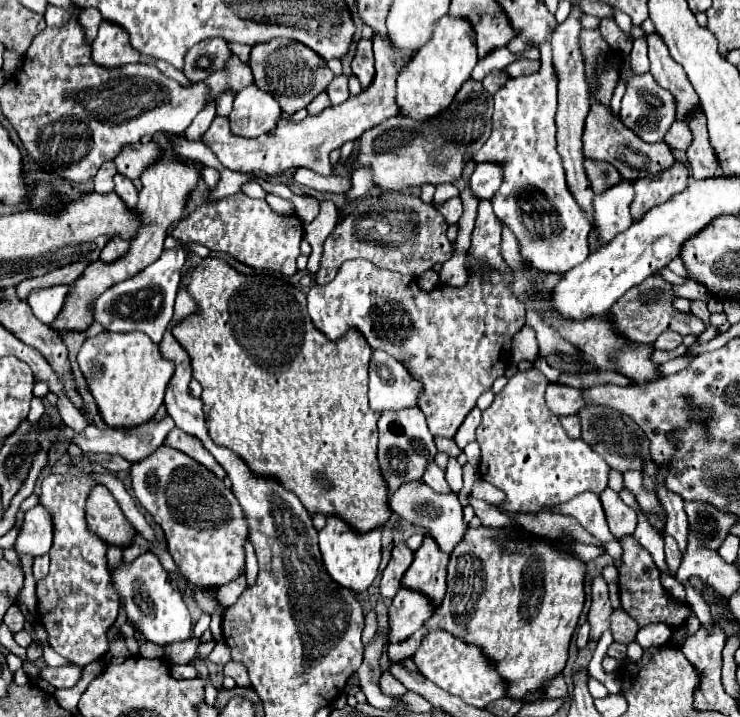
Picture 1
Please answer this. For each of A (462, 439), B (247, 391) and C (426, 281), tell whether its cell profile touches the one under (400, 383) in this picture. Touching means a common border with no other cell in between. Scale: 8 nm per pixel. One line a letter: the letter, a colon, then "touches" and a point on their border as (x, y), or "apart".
A: apart
B: touches (367, 386)
C: apart

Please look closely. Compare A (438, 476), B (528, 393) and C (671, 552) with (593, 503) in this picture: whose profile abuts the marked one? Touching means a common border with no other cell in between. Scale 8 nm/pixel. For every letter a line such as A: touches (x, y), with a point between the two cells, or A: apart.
A: apart
B: touches (571, 498)
C: apart

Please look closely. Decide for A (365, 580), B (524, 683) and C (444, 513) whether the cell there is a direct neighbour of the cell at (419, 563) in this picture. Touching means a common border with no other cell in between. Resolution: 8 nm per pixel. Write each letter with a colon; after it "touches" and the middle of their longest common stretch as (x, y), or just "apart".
A: apart
B: touches (445, 583)
C: touches (437, 544)

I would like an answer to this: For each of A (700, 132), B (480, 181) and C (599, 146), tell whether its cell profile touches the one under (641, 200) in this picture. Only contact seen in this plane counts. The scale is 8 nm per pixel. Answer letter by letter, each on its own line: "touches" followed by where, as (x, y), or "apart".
A: touches (688, 169)
B: apart
C: touches (657, 174)

